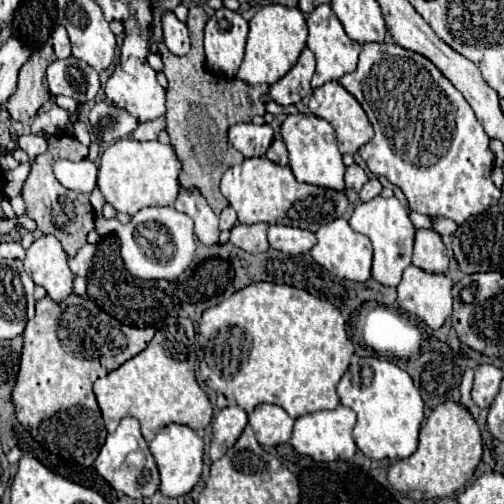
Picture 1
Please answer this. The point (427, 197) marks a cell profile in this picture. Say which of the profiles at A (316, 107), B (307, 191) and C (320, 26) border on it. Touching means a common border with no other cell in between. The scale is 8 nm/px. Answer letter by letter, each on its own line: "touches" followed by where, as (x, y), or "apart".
A: touches (364, 112)
B: apart
C: touches (356, 65)

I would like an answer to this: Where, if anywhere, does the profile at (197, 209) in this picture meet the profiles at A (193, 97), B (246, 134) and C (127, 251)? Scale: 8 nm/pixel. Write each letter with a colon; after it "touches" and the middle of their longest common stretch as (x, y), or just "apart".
A: touches (203, 197)
B: apart
C: touches (190, 218)

